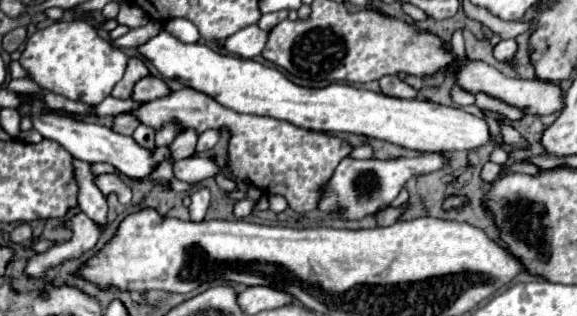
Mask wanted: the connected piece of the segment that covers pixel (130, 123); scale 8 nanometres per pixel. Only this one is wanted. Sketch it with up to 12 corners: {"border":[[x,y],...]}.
{"border":[[132,114],[114,116],[112,130],[132,136],[140,120]]}

